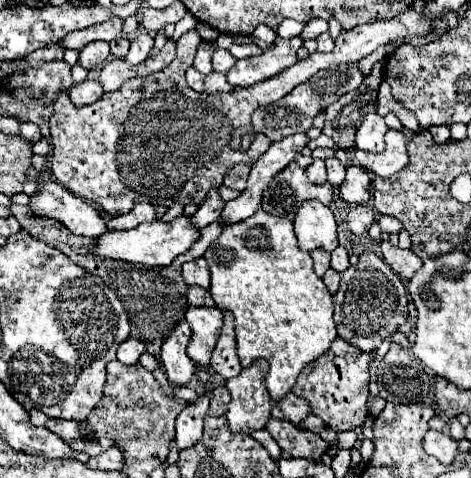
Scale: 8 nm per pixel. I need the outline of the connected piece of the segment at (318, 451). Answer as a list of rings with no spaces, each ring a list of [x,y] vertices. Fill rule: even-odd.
[[[269,419],[265,429],[271,433],[271,437],[277,441],[281,451],[291,453],[291,457],[301,457],[309,461],[321,461],[321,455],[329,449],[329,443],[325,443],[317,433],[309,429],[299,429],[291,421],[285,419]]]

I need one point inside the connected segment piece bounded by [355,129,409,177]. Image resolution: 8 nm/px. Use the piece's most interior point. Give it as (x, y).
(394, 158)

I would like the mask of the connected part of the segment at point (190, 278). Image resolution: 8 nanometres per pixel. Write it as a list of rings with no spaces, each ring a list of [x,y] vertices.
[[[203,257],[193,259],[189,263],[183,263],[183,279],[187,285],[199,285],[203,289],[209,289],[209,267]]]

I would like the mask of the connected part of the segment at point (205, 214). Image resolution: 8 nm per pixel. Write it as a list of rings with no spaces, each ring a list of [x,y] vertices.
[[[213,187],[213,189],[209,191],[207,199],[199,205],[197,213],[193,215],[193,225],[197,225],[199,229],[201,229],[201,227],[207,227],[209,223],[213,223],[213,221],[217,221],[217,219],[221,217],[223,207],[225,207],[225,201],[221,199],[219,189]]]

